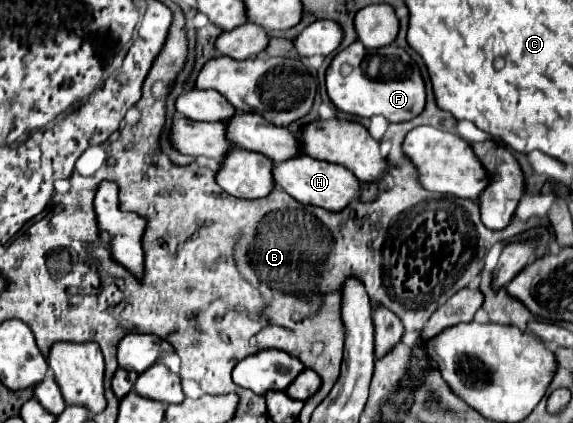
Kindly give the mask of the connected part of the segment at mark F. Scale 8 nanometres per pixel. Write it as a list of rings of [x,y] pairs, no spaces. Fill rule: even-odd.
[[[353,42],[331,60],[325,72],[325,84],[331,102],[341,112],[359,118],[371,118],[375,114],[381,114],[389,122],[405,122],[415,118],[425,106],[425,84],[419,66],[409,58],[403,48],[393,44],[377,50],[367,50],[361,42]],[[345,62],[353,66],[351,74],[347,76],[343,76],[339,70]]]

